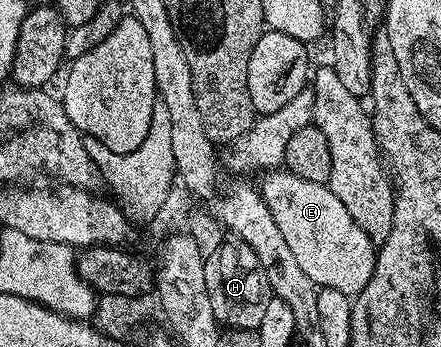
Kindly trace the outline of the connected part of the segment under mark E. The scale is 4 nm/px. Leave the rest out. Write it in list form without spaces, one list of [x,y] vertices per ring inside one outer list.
[[[270,171],[261,178],[260,192],[268,211],[272,211],[272,219],[276,221],[276,227],[280,229],[280,235],[284,235],[296,263],[308,275],[308,279],[315,286],[321,288],[335,288],[336,291],[349,295],[357,295],[368,287],[368,283],[374,274],[376,262],[376,245],[369,235],[362,230],[360,223],[348,215],[348,207],[336,199],[336,195],[330,190],[329,184],[308,183],[308,179],[300,179],[296,175],[285,171]]]

